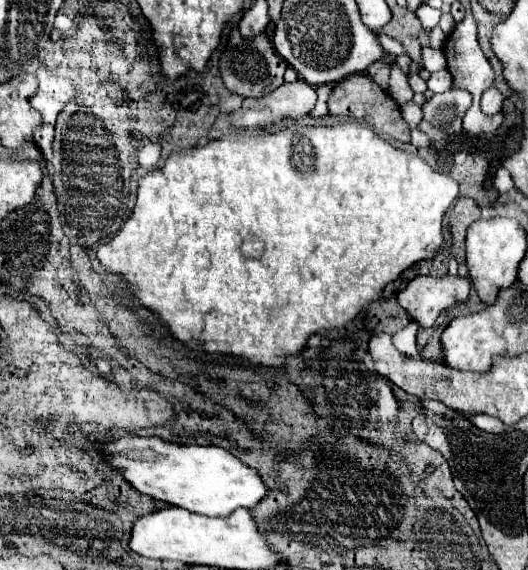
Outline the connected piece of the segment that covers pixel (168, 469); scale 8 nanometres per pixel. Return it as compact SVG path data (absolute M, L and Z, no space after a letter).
M124 435L120 439L100 439L98 451L102 453L102 459L112 469L120 471L138 493L198 515L226 517L238 507L254 507L266 495L266 485L256 469L240 463L232 453L220 447L176 445L160 437Z

